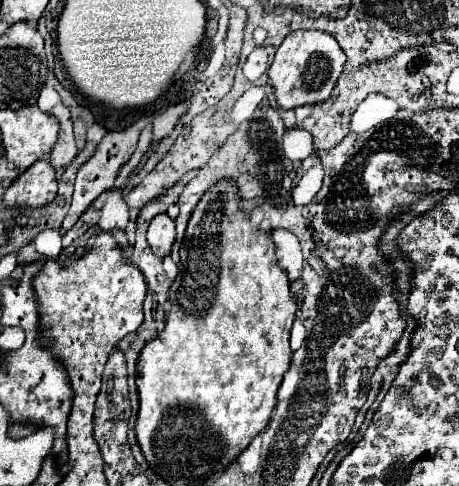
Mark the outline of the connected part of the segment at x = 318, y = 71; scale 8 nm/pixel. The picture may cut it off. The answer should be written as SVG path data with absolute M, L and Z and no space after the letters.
M293 31L279 45L275 59L269 67L269 83L277 95L281 109L295 109L309 103L321 103L329 99L345 63L345 53L341 51L335 37L325 31Z

